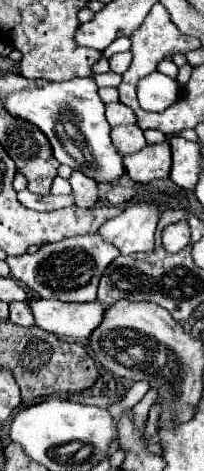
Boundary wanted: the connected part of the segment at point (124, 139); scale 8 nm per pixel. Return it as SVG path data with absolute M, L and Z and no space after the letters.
M137 124L131 126L115 126L111 128L111 140L115 144L115 148L127 156L131 152L141 150L143 146L147 146L145 138L143 138L143 130Z

